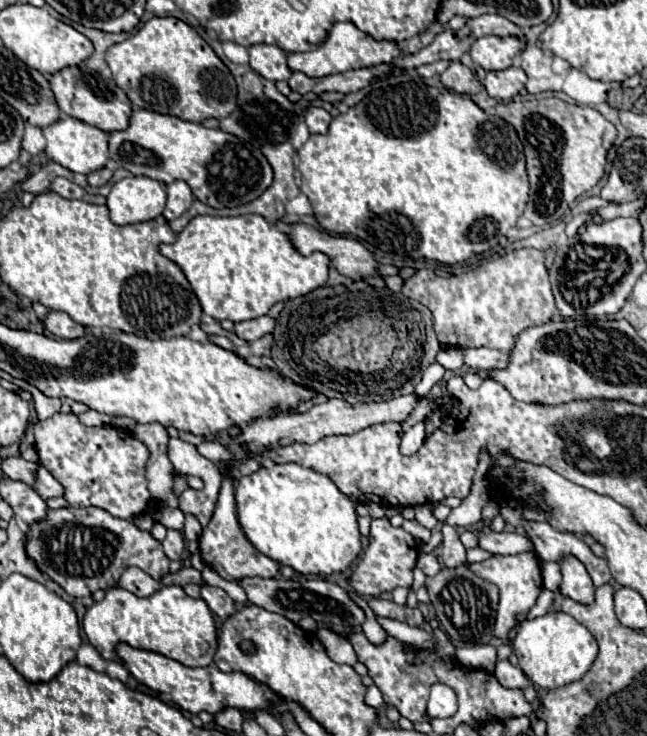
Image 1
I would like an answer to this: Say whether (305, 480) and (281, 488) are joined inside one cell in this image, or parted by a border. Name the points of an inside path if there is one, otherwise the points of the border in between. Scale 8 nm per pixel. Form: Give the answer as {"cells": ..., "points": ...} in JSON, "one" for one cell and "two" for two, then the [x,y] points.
{"cells":"one","points":[[295,492]]}

